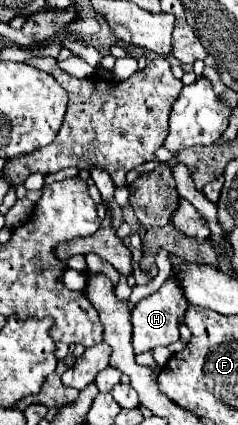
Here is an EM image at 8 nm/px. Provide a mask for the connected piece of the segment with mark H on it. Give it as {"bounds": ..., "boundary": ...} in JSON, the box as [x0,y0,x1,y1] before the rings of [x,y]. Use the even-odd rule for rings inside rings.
{"bounds":[131,279,187,353],"boundary":[[[167,279],[163,283],[163,287],[145,297],[133,311],[131,311],[131,323],[133,323],[133,347],[135,353],[143,353],[143,351],[151,351],[159,345],[171,345],[175,341],[179,341],[179,323],[183,323],[185,319],[185,311],[187,311],[187,299],[183,299],[183,291],[179,291],[179,283],[175,283],[175,279]]]}

